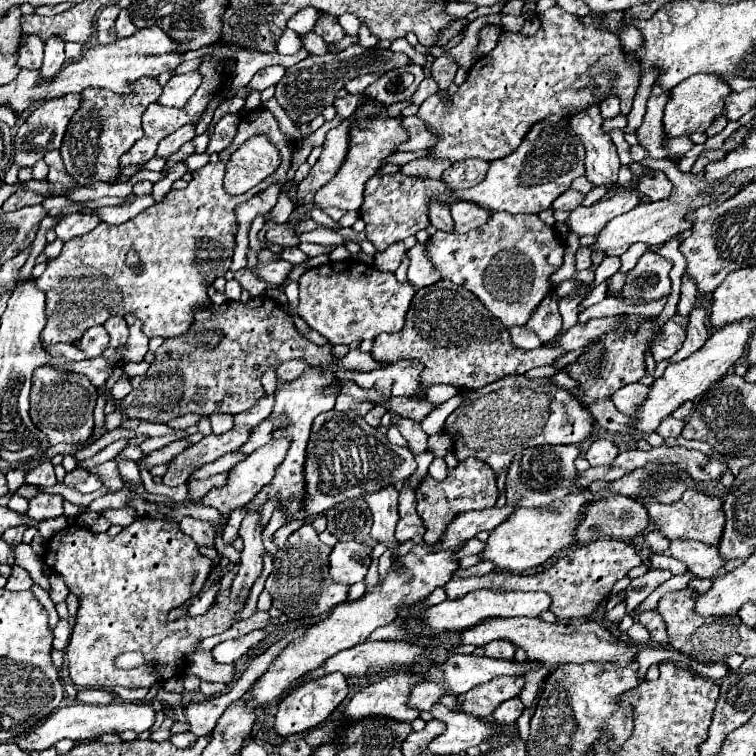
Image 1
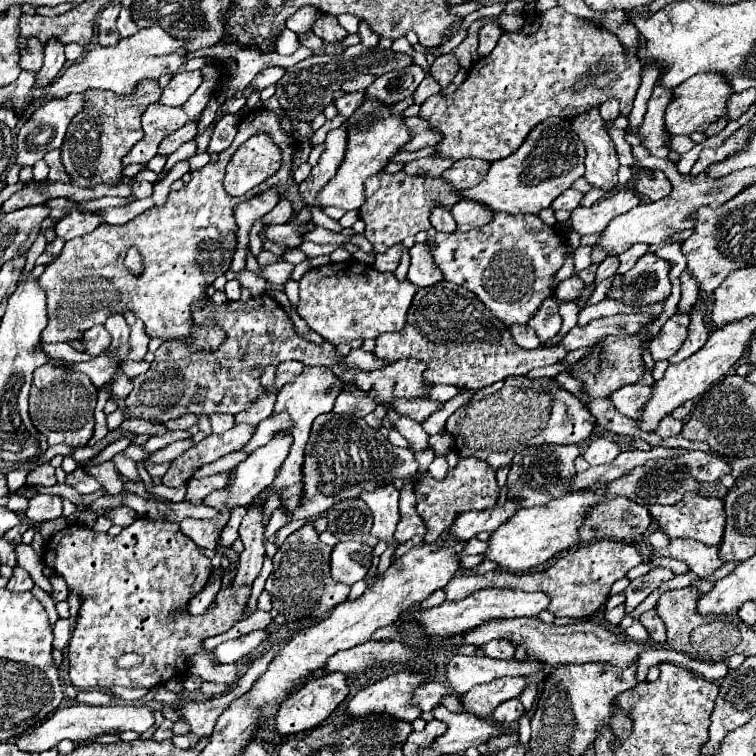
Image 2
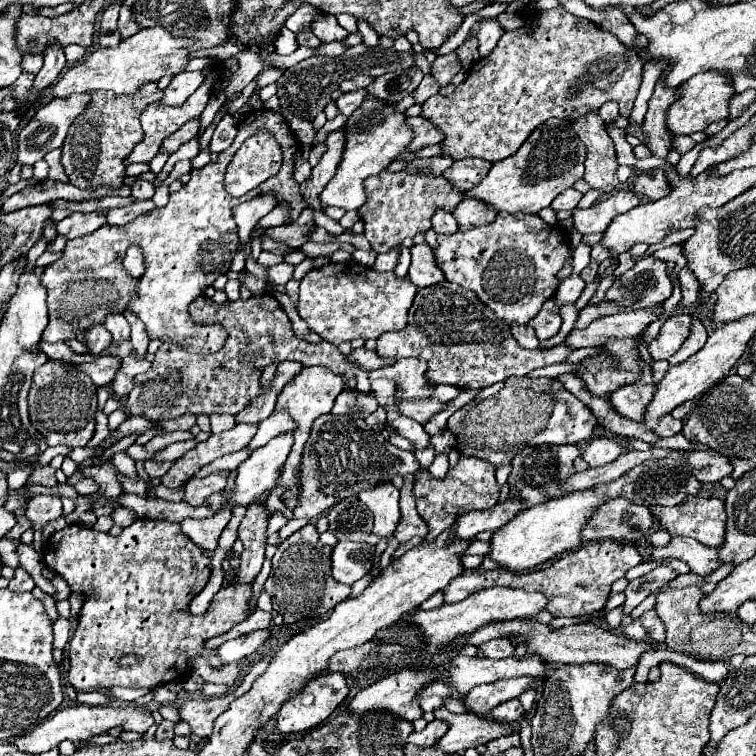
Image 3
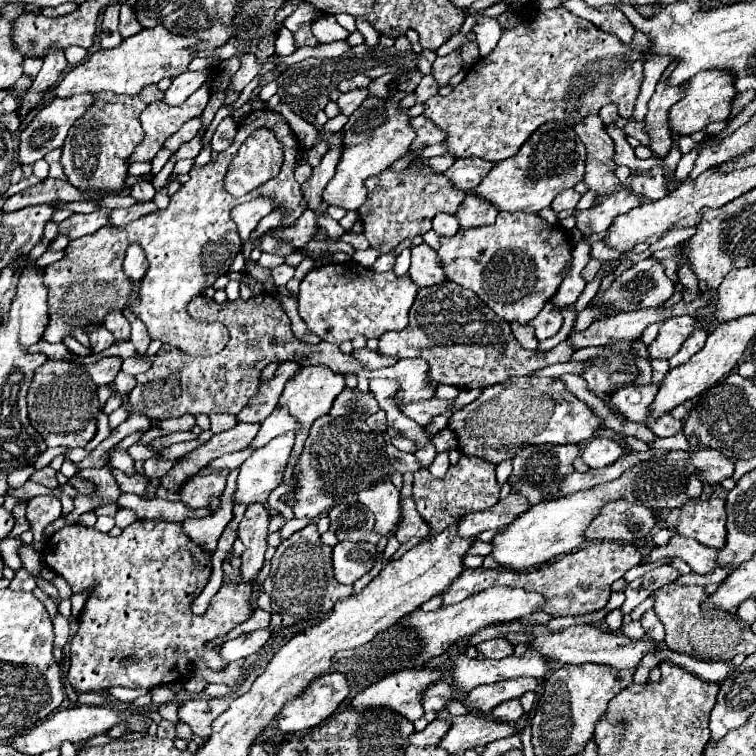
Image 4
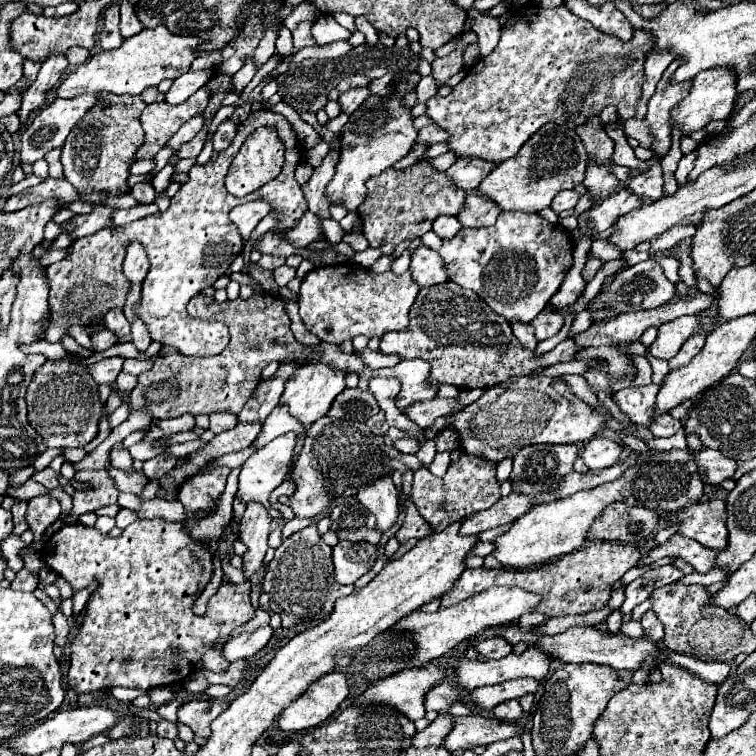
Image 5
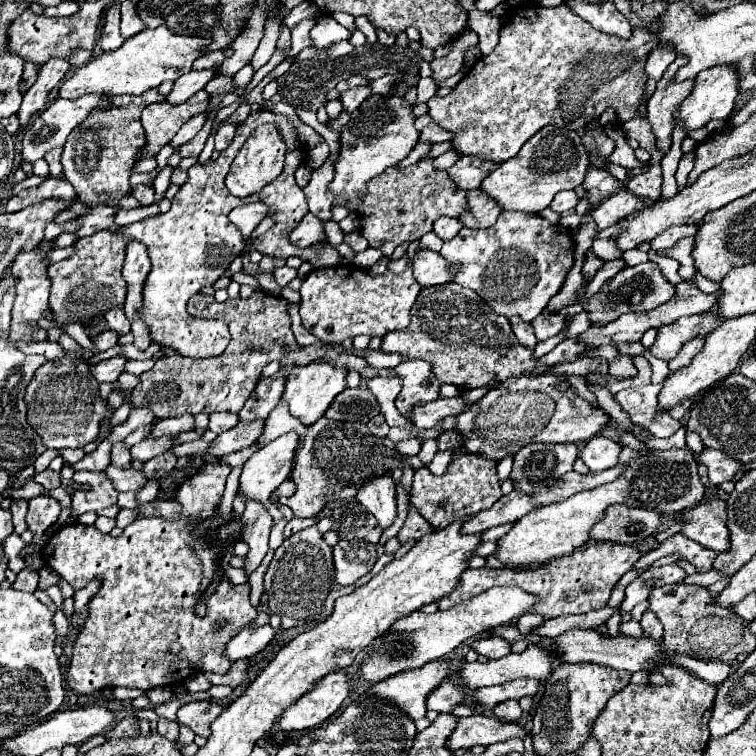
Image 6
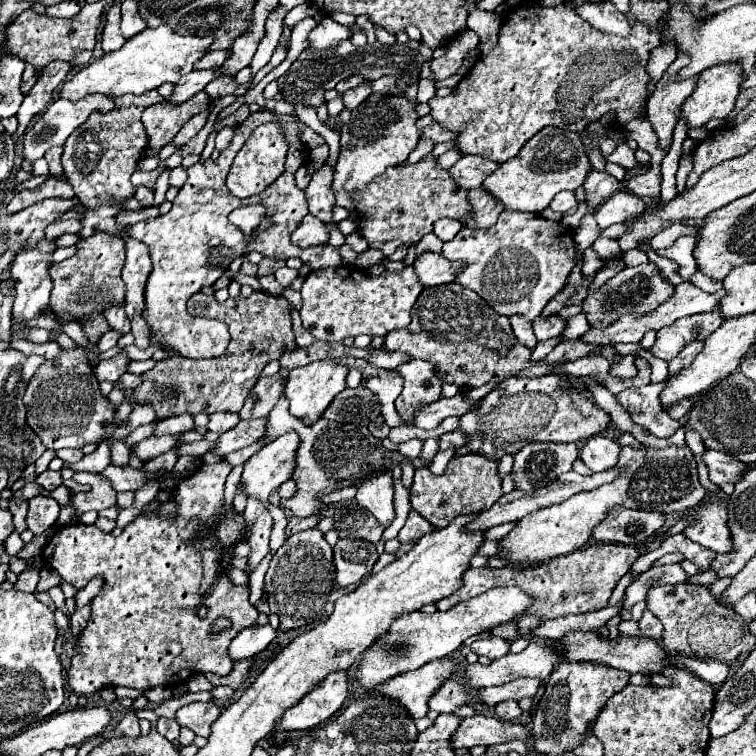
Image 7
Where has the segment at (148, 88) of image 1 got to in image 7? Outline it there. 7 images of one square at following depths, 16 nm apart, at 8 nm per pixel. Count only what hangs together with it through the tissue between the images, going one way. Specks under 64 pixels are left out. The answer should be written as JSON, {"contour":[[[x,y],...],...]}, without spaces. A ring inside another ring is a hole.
{"contour":[[[156,89],[140,96],[116,96],[112,98],[118,108],[110,112],[92,112],[88,120],[78,126],[64,144],[62,166],[68,182],[74,186],[78,200],[88,208],[86,216],[80,220],[82,230],[78,236],[86,238],[94,232],[122,232],[124,226],[116,224],[116,214],[120,210],[118,204],[110,204],[112,200],[122,200],[134,194],[134,186],[130,184],[130,176],[140,160],[140,152],[146,142],[146,132],[140,120],[140,114],[146,106],[162,103],[163,97]]]}

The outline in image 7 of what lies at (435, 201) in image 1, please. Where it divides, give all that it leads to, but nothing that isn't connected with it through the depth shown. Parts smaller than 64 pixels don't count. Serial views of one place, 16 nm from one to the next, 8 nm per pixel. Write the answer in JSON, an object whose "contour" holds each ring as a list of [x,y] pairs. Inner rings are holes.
{"contour":[[[440,218],[434,224],[434,234],[446,242],[446,240],[452,240],[460,232],[460,228],[462,228],[462,222],[454,218]]]}

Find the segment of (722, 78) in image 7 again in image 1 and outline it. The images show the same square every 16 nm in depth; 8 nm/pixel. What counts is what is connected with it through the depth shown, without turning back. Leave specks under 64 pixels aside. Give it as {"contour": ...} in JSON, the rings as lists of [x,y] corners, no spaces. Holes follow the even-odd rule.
{"contour":[[[694,74],[672,88],[666,110],[664,110],[664,134],[668,138],[676,136],[688,136],[692,132],[706,132],[706,128],[712,124],[716,116],[722,114],[724,96],[728,96],[728,86],[718,76],[708,74]]]}

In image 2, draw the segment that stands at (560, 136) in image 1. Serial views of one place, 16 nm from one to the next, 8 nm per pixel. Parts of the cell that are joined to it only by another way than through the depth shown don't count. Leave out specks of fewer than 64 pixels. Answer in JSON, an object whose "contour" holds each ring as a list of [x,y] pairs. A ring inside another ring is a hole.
{"contour":[[[550,116],[550,120],[544,120],[538,128],[532,128],[528,140],[524,140],[512,156],[492,162],[486,178],[478,186],[456,194],[464,200],[476,200],[492,212],[504,210],[512,214],[538,214],[540,210],[550,208],[556,196],[568,190],[572,182],[584,174],[584,156],[584,144],[570,128],[570,122]]]}

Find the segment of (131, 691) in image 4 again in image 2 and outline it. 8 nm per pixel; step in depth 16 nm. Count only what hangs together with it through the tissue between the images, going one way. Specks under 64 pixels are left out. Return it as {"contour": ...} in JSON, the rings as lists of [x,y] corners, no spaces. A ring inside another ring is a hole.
{"contour":[[[115,686],[111,689],[111,692],[115,696],[119,696],[125,701],[134,701],[144,697],[149,689],[147,688],[124,688],[121,686]]]}

